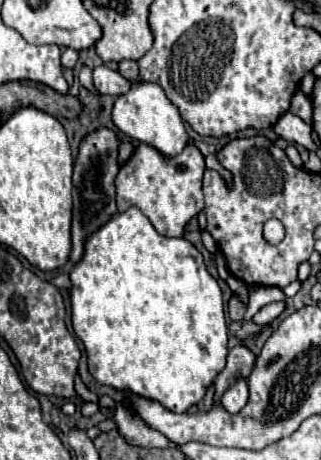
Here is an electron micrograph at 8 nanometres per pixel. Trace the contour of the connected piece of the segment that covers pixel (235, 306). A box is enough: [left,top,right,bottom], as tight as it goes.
[229,295,245,321]

